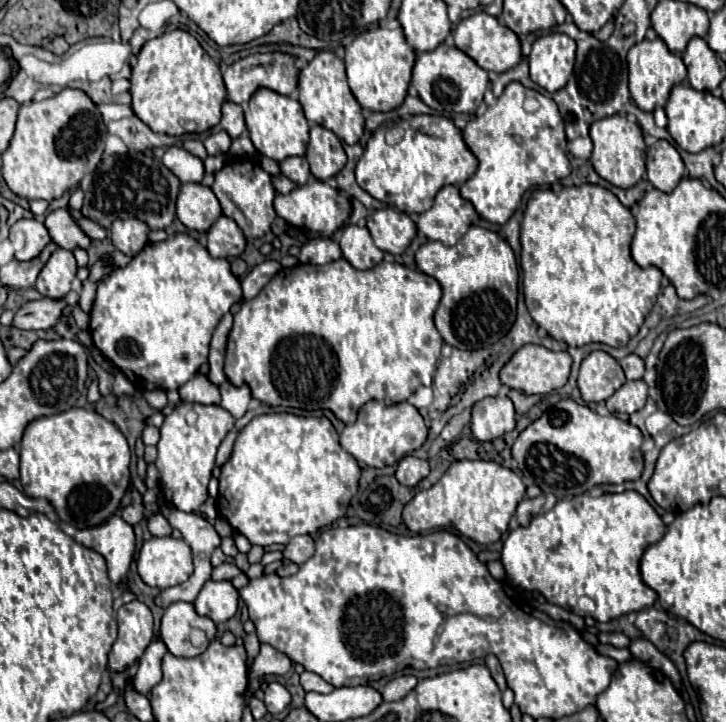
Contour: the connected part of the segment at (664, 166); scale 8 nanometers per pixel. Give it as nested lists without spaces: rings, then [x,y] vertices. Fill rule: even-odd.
[[[656,140],[656,144],[648,148],[646,168],[648,180],[662,192],[672,192],[686,176],[686,168],[678,150],[666,140]]]

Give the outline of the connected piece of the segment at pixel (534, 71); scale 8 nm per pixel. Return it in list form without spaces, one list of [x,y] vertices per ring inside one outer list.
[[[566,34],[540,36],[528,56],[532,80],[548,92],[564,88],[574,68],[574,54],[576,44]]]

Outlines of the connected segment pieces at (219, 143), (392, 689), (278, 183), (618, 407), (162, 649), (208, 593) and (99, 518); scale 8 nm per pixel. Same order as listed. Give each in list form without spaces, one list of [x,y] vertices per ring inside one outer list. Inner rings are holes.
[[[218,132],[218,134],[210,134],[206,140],[204,140],[204,148],[210,156],[214,154],[226,154],[230,150],[230,142],[232,138],[226,136],[226,132]]]
[[[398,676],[394,680],[390,680],[384,690],[382,690],[382,696],[384,700],[400,700],[402,696],[406,696],[412,688],[416,688],[418,680],[416,676]]]
[[[282,174],[272,176],[272,186],[274,186],[276,192],[280,192],[280,194],[286,194],[286,192],[290,192],[292,188],[296,188],[296,184],[294,184],[292,180],[286,180],[286,176],[282,176]]]
[[[628,380],[624,386],[620,386],[608,400],[606,408],[608,412],[618,412],[618,414],[632,414],[640,410],[646,404],[648,398],[648,386],[644,380]]]
[[[154,638],[150,642],[150,646],[146,648],[146,652],[142,654],[142,658],[138,660],[138,672],[134,678],[134,686],[138,688],[138,692],[142,694],[150,694],[150,690],[162,680],[162,670],[160,670],[160,662],[166,654],[166,644],[160,638]]]
[[[208,580],[194,600],[194,608],[200,616],[210,616],[214,622],[226,622],[236,614],[238,598],[238,590],[230,580]]]
[[[70,408],[60,414],[42,416],[32,420],[20,442],[20,482],[28,496],[46,498],[58,518],[74,528],[98,526],[104,524],[112,514],[118,512],[118,504],[128,488],[128,466],[130,466],[130,448],[122,432],[90,408]]]

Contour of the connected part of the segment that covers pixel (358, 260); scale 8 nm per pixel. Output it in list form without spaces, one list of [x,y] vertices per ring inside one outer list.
[[[348,224],[342,230],[342,236],[338,240],[342,248],[342,256],[358,270],[368,270],[382,262],[384,252],[374,244],[368,228]]]

